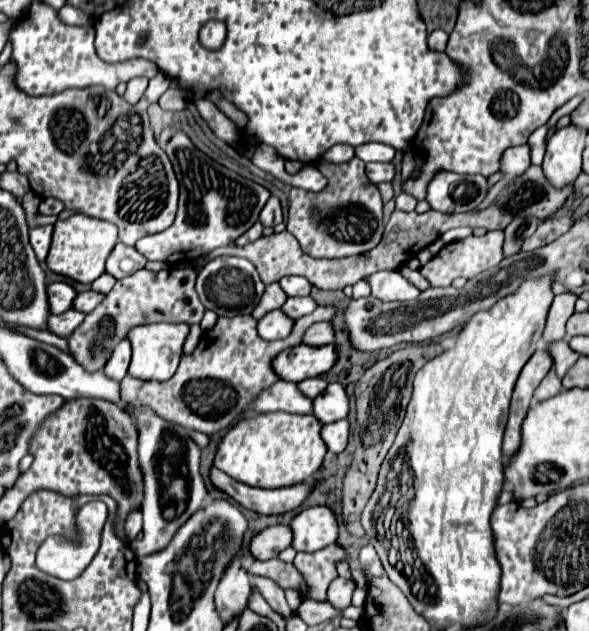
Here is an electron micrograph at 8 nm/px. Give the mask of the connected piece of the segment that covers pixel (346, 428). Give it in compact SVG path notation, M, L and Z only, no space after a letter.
M348 419L328 423L322 427L322 439L328 445L330 453L342 453L348 445L348 435L350 435L350 423Z

